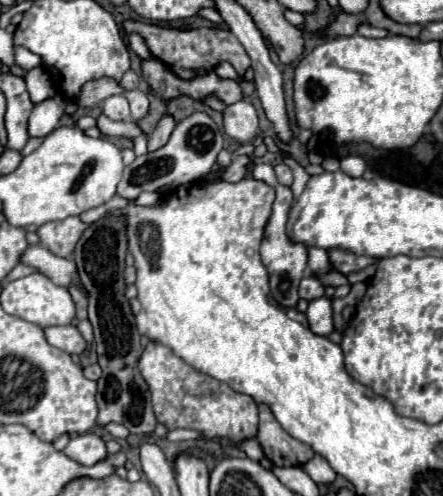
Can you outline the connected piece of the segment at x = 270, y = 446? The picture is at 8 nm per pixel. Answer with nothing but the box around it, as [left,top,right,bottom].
[257,404,315,466]

